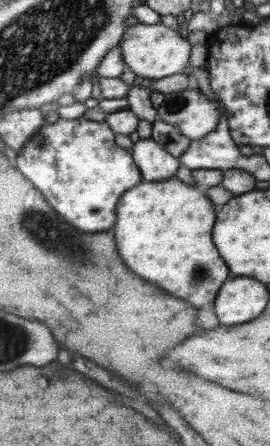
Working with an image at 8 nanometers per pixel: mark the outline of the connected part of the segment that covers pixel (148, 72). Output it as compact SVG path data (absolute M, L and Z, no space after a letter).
M137 23L125 30L125 36L119 44L126 66L137 76L149 79L151 82L165 79L173 75L184 74L190 58L190 44L184 35L165 26L163 23Z

